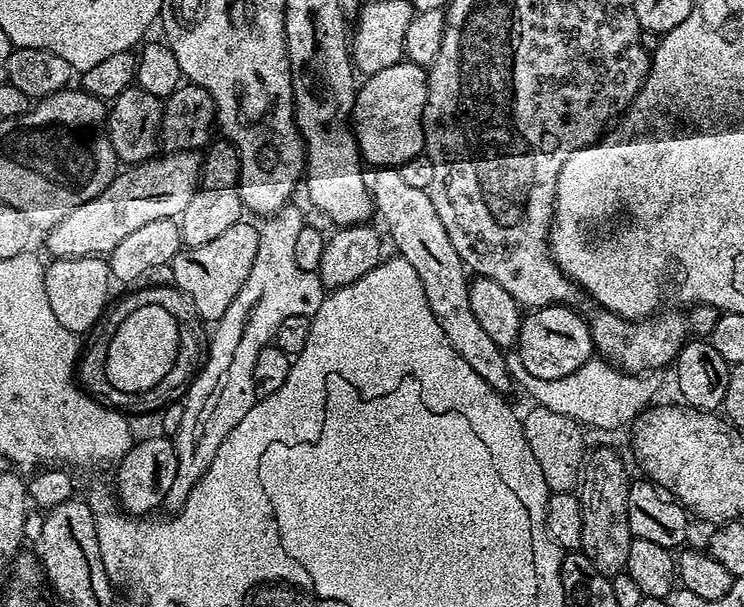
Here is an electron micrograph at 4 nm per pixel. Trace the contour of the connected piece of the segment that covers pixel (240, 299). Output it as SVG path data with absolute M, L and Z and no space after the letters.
M285 207L284 211L265 219L259 225L260 241L258 254L254 254L254 266L242 290L230 302L226 314L215 321L216 333L212 345L207 345L206 359L198 375L188 385L183 397L184 413L182 426L176 431L174 443L178 454L178 475L170 494L166 494L163 507L178 510L186 502L190 490L206 474L218 446L226 442L230 430L246 418L258 397L254 390L254 362L262 349L269 347L276 339L278 326L285 318L311 317L322 306L326 295L324 284L315 272L304 272L294 259L298 233L306 227L306 220L298 209Z

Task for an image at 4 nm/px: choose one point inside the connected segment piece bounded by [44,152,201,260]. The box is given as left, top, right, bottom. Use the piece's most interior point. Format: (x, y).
(160, 188)

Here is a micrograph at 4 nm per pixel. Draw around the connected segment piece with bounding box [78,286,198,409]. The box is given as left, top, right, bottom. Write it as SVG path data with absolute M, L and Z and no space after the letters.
M140 286L129 296L124 296L120 301L109 303L104 309L104 313L100 315L92 331L87 333L86 347L83 349L82 355L78 360L78 383L89 396L100 401L101 404L116 409L116 400L112 400L112 396L108 396L108 392L112 392L116 387L106 378L106 354L110 350L110 338L114 338L114 330L118 330L118 326L126 318L130 318L130 314L134 314L134 310L138 310L141 306L162 306L162 310L170 310L170 314L174 314L174 318L184 322L180 325L180 332L188 332L188 336L197 336L198 328L195 323L188 322L193 319L194 313L192 306L188 302L187 296L175 286Z

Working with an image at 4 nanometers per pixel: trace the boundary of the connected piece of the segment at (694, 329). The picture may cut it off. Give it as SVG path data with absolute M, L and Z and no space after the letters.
M708 304L689 307L684 311L689 311L688 316L684 312L660 310L646 320L624 320L602 307L595 311L586 316L595 355L620 371L633 374L656 374L659 368L667 364L669 367L689 340L711 337L718 315L717 309Z

